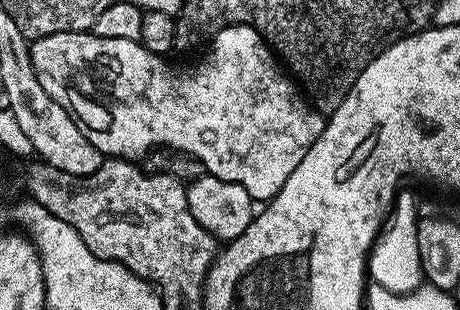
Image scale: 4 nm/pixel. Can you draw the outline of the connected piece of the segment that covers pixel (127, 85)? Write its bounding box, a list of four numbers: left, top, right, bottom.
[29,22,327,199]

